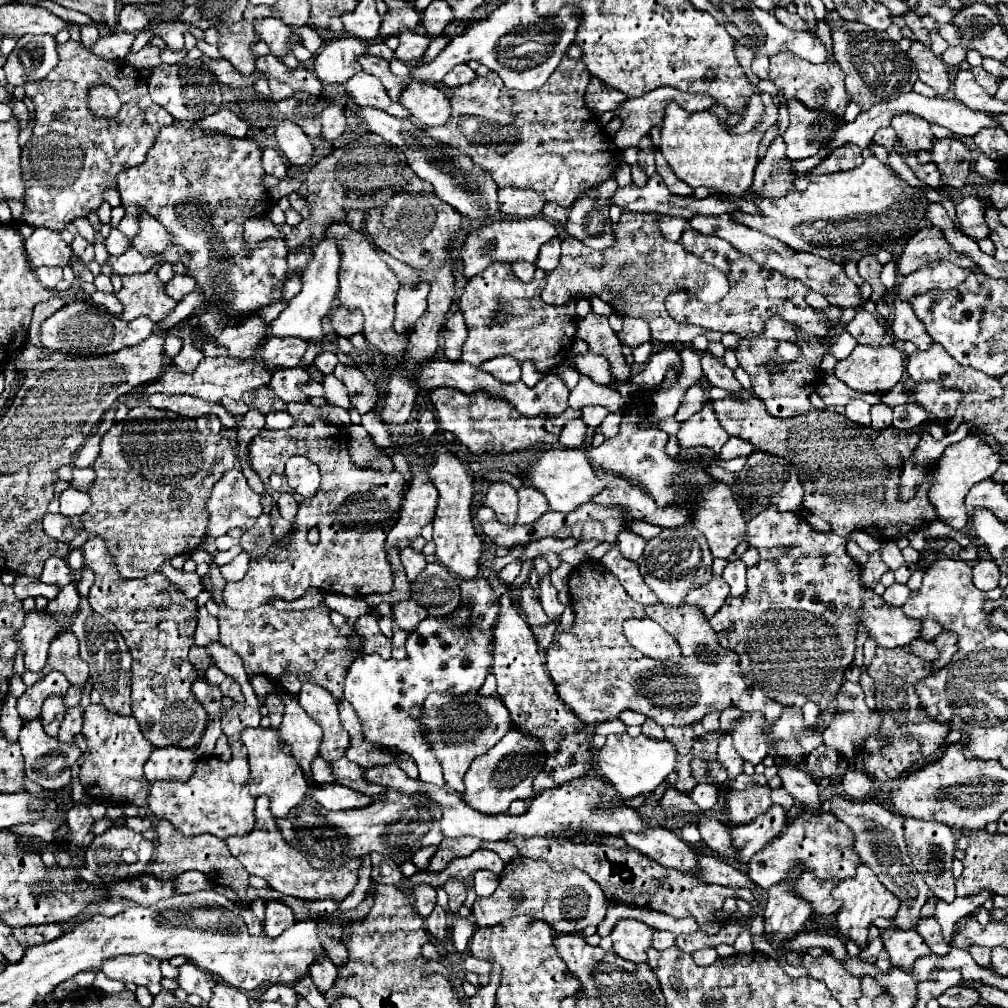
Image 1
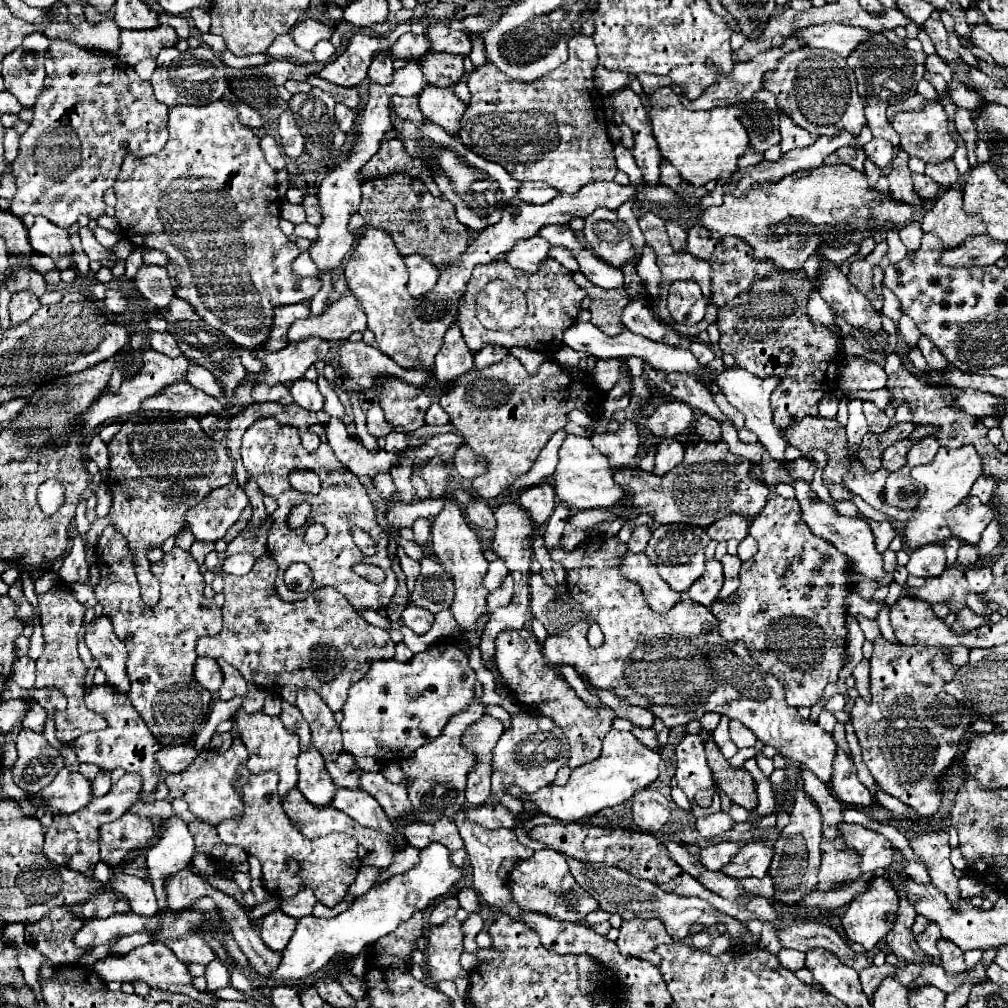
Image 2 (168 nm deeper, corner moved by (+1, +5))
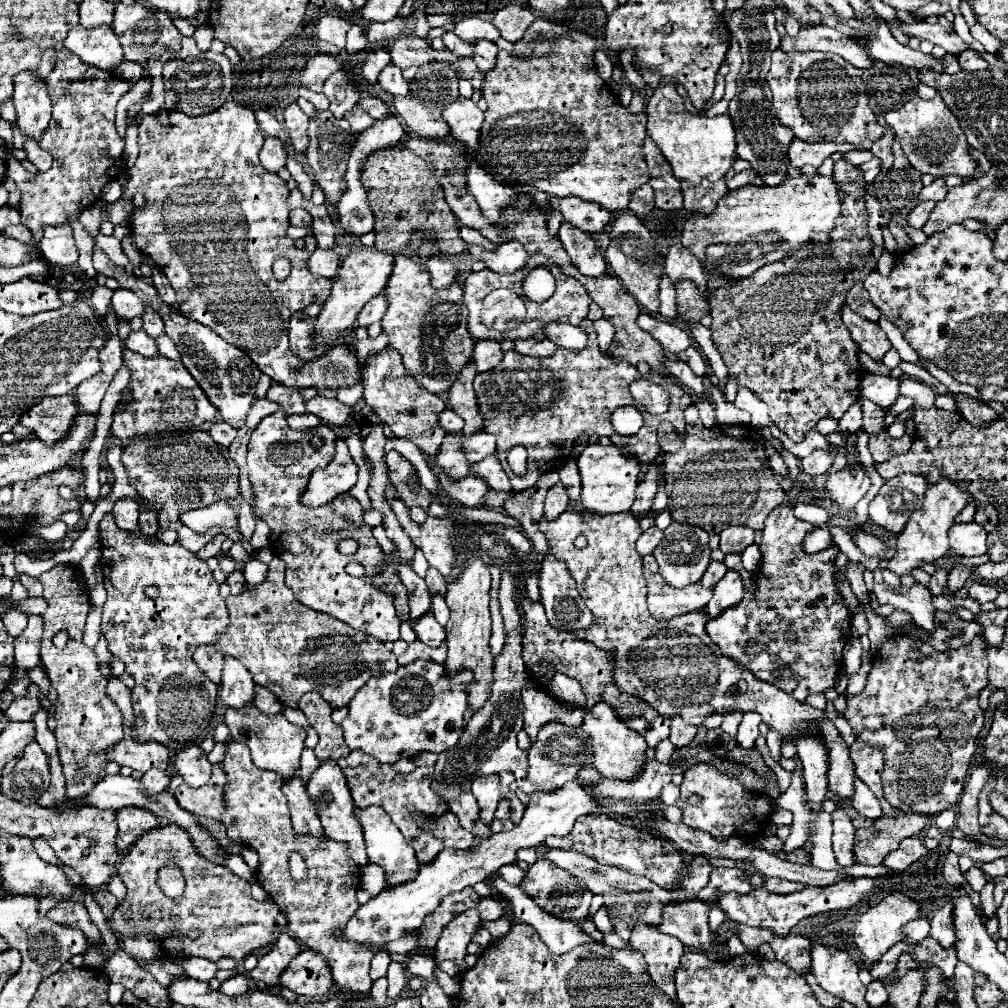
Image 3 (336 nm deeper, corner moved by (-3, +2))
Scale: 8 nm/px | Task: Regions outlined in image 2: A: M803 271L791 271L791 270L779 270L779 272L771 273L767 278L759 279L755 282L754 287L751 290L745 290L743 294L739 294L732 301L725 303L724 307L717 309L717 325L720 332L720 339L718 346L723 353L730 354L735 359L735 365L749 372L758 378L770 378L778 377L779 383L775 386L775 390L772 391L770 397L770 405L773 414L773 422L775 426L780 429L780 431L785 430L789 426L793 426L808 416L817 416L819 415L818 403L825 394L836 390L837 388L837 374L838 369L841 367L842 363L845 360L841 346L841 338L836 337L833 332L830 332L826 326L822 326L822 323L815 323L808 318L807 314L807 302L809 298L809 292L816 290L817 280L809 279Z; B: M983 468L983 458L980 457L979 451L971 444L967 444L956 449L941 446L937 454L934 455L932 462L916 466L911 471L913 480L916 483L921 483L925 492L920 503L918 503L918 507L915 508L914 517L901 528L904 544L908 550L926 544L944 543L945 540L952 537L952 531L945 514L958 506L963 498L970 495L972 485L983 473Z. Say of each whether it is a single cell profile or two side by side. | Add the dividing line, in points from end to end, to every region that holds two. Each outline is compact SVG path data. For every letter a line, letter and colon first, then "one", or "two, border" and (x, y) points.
A: one
B: one

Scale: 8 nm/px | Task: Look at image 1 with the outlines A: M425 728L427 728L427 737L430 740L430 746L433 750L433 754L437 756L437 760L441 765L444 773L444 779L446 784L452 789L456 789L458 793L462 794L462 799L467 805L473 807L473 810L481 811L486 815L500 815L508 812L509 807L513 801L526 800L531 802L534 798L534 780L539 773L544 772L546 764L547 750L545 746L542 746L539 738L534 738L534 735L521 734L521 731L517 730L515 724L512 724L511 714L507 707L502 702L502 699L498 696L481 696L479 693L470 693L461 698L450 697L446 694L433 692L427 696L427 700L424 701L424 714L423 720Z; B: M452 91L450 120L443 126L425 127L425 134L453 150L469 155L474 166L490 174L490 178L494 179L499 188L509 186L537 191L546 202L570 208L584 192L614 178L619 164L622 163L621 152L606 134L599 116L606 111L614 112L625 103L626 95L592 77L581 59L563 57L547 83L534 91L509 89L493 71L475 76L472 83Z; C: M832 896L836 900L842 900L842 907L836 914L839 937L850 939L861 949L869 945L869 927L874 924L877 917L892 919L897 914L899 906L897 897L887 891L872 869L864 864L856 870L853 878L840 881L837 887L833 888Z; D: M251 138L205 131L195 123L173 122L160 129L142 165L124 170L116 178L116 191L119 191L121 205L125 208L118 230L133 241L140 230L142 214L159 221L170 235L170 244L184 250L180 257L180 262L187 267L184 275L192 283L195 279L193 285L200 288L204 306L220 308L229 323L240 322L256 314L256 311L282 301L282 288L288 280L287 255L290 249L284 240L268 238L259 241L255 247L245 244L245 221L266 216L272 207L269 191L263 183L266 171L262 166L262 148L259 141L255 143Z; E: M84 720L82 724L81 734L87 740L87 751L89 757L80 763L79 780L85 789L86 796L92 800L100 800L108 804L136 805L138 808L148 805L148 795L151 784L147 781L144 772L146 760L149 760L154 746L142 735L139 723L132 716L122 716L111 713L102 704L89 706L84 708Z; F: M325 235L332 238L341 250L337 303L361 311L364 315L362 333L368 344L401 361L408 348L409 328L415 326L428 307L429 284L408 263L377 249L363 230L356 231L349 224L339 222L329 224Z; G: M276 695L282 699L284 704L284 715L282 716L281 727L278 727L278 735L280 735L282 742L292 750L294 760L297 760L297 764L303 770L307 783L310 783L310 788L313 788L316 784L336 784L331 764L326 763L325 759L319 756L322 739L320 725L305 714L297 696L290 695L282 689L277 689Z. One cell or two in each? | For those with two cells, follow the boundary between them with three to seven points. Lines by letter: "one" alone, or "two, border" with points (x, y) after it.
A: two, border (512, 724), (494, 745), (478, 755), (469, 764), (462, 779), (465, 786), (462, 794)
B: two, border (591, 76), (584, 93), (584, 104), (598, 116)
C: one
D: one
E: one
F: two, border (377, 249), (377, 254), (399, 282), (393, 323), (399, 332), (408, 328)
G: two, border (318, 756), (311, 762), (312, 779), (316, 783)

